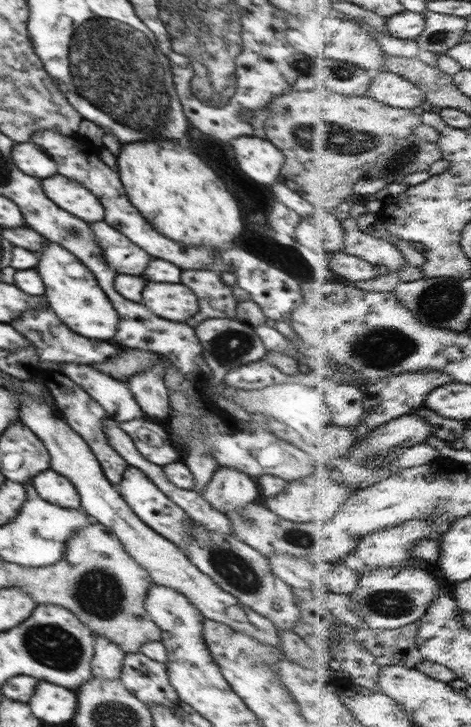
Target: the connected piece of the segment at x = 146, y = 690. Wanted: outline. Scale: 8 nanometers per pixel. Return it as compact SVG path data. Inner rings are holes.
M125 653L118 679L144 704L164 705L164 708L180 704L180 698L169 682L167 663L156 662L145 654Z

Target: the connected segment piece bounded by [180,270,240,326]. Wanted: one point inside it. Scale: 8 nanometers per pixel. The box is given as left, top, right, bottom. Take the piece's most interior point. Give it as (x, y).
(216, 299)

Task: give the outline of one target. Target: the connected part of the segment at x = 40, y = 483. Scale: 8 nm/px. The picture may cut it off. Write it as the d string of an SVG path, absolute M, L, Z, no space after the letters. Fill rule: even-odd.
M46 474L31 479L34 492L46 502L68 509L81 509L81 498L73 484L62 476Z

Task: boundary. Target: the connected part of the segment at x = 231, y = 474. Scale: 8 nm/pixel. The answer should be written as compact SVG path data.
M220 466L201 495L212 508L223 513L233 512L254 503L260 494L258 488L255 478L235 468Z

